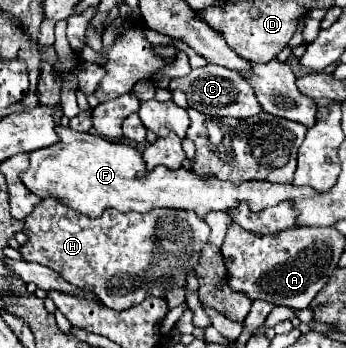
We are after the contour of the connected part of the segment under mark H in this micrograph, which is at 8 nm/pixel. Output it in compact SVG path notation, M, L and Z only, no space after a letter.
M45 198L25 218L27 242L19 246L25 262L37 262L55 270L69 284L91 290L111 310L127 310L147 294L165 296L171 286L185 286L187 270L199 260L199 248L207 242L209 226L195 212L155 208L147 214L105 210L99 218L83 216L55 198Z

